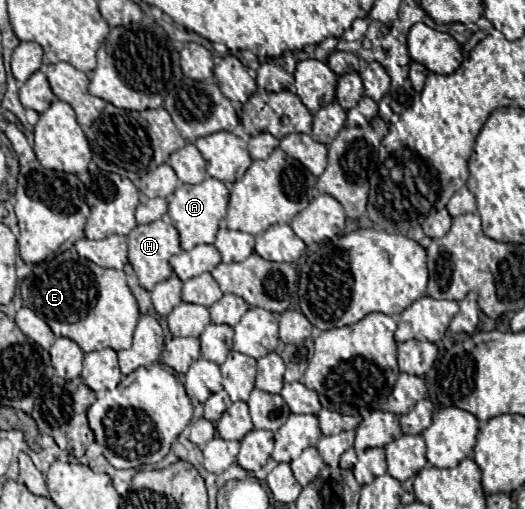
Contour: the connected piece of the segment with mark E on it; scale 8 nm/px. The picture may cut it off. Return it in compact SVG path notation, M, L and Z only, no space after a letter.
M68 250L52 260L34 264L32 272L32 278L26 278L20 286L24 306L32 308L32 312L36 312L56 336L74 340L84 352L102 348L118 352L132 346L132 334L140 310L122 270L102 268L88 258L78 256L76 250Z

